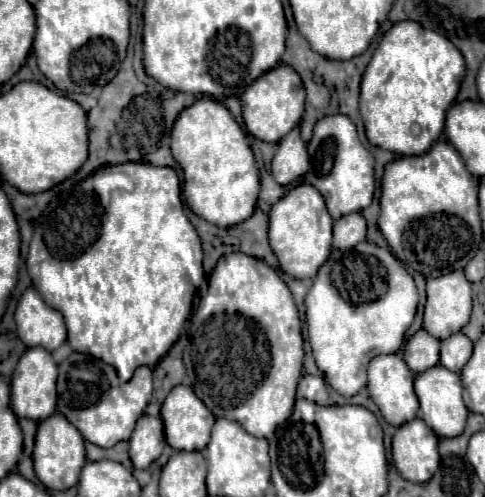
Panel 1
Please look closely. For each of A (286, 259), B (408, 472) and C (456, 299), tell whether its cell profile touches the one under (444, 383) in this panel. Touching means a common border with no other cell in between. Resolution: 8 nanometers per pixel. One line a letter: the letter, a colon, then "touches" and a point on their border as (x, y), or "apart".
A: apart
B: touches (429, 427)
C: apart

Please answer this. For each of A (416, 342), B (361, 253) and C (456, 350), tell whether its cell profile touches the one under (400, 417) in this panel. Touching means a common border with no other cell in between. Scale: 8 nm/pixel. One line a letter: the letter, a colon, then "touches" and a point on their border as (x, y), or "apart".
A: touches (406, 363)
B: touches (371, 359)
C: apart

